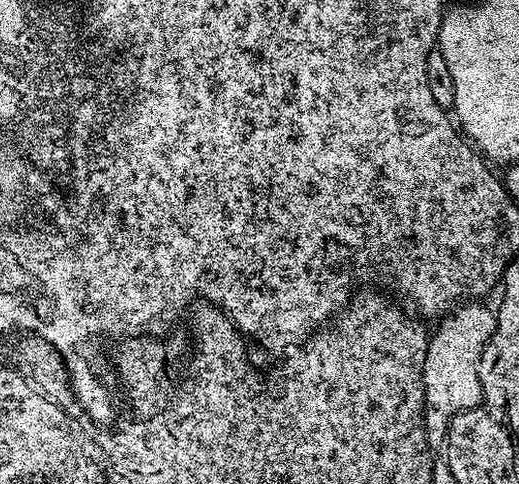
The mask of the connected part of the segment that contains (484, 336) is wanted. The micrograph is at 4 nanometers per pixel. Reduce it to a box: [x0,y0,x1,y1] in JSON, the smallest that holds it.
[424,302,496,454]

